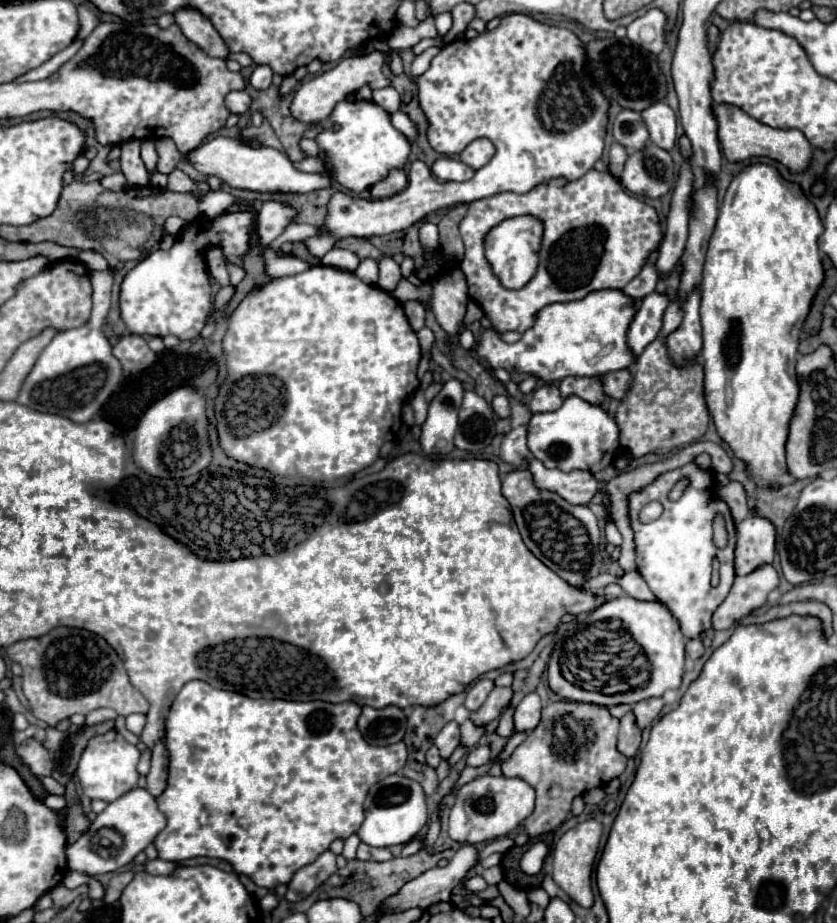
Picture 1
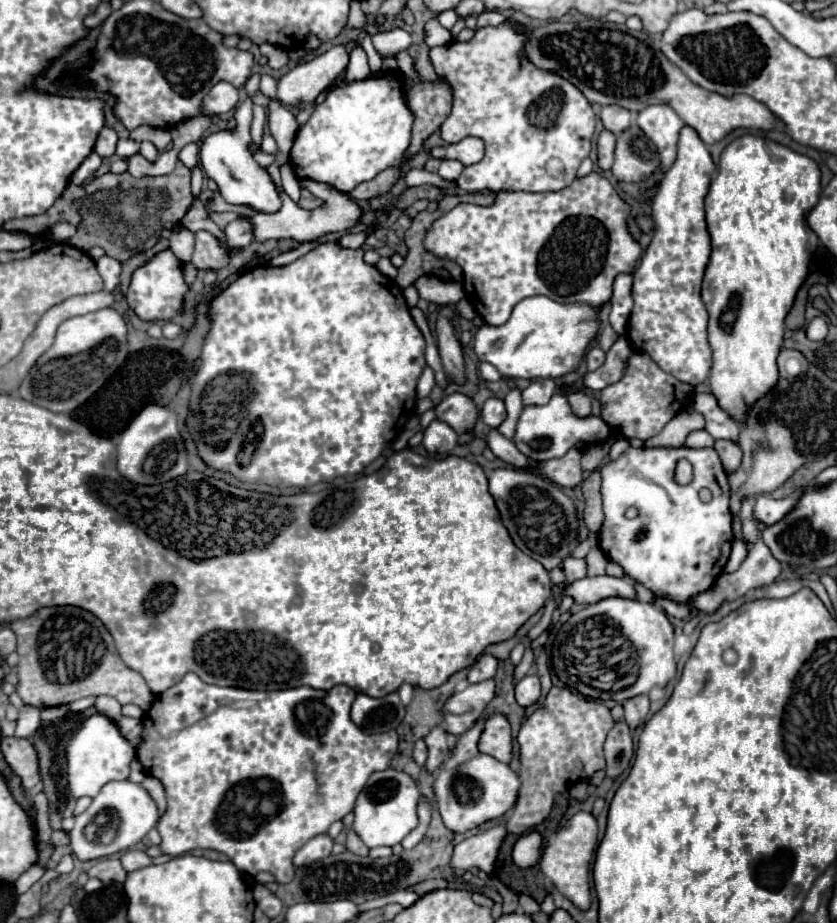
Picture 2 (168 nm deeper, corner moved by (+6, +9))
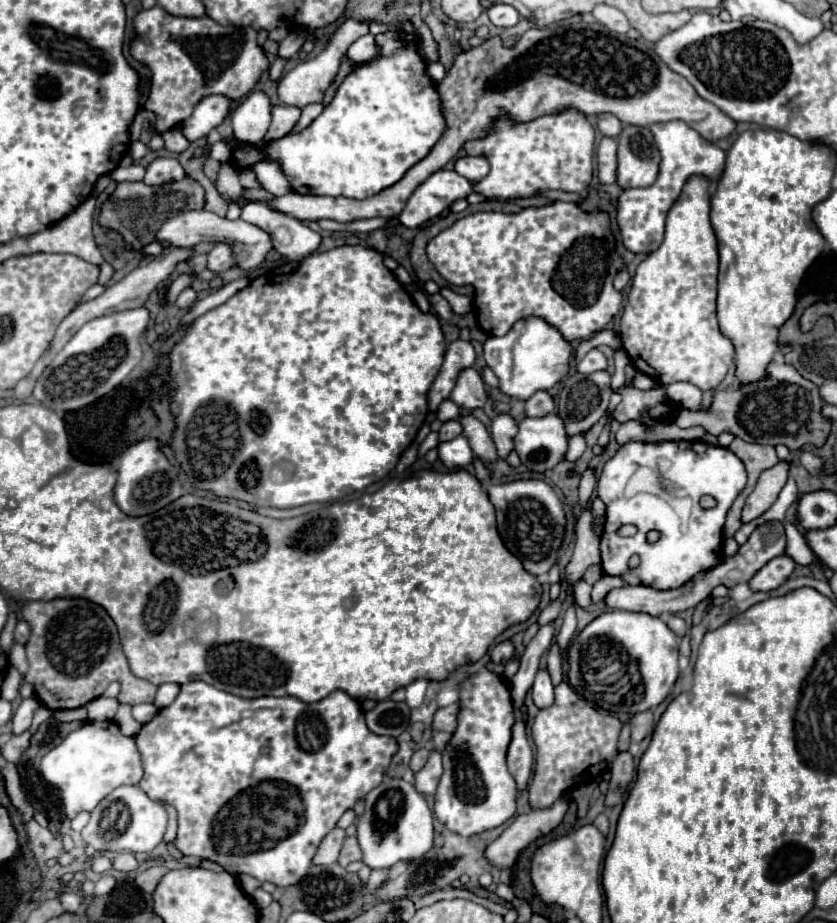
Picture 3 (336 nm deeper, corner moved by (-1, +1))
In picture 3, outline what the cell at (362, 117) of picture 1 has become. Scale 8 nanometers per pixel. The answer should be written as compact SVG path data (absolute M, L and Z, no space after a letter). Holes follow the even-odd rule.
M396 21L386 33L378 33L376 47L376 59L356 65L338 87L330 105L326 105L324 111L306 129L268 141L262 149L256 145L238 145L232 155L248 155L248 169L264 157L280 163L292 191L298 193L368 199L382 189L398 183L410 167L414 167L430 153L430 149L446 131L446 119L442 113L442 101L436 83L426 73L426 61L420 55L420 37L412 21ZM402 33L410 33L414 39L404 41L400 39Z

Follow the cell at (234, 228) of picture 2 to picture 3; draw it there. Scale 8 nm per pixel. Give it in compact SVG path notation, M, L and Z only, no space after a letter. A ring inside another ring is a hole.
M218 243L210 253L208 253L208 269L214 273L222 273L226 269L232 269L234 261L230 259L230 247L226 243Z

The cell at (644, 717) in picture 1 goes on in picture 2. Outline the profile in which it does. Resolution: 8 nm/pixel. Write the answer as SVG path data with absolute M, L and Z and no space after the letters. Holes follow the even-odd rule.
M637 695L631 697L623 703L625 707L625 721L631 729L635 729L641 721L645 721L647 713L649 713L649 697L647 695Z

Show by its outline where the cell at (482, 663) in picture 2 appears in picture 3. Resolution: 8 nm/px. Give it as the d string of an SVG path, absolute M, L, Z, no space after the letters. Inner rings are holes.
M508 639L508 641L502 641L502 643L498 643L498 645L494 645L494 649L492 649L492 661L494 663L506 663L512 655L514 655L514 643Z

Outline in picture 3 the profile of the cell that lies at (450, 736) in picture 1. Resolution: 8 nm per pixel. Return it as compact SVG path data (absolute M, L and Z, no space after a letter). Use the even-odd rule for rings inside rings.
M432 751L426 765L414 773L414 787L422 795L434 795L438 787L438 779L442 777L442 755L438 751Z

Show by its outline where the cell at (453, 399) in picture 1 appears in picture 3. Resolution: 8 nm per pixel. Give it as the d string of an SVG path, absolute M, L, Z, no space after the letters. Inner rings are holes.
M464 435L452 439L452 441L446 441L446 443L440 443L438 445L438 455L440 455L440 461L448 467L448 469L462 469L462 467L468 467L474 459L474 453L468 445L468 439Z

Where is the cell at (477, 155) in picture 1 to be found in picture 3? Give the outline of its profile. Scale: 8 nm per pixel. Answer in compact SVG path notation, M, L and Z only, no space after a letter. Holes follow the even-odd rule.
M462 157L456 161L456 173L466 177L472 183L482 181L490 171L490 165L484 157Z

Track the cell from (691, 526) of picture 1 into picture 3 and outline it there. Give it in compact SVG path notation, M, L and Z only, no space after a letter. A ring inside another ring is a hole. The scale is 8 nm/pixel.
M702 439L660 441L660 443L630 441L622 445L618 453L606 461L602 473L598 475L598 487L596 487L596 495L606 505L606 523L604 523L604 533L600 537L602 571L606 575L622 577L628 585L648 585L654 589L670 589L670 587L680 587L698 571L706 571L714 567L720 561L722 527L724 527L726 511L730 509L732 501L740 495L744 485L746 485L744 463L730 449L708 445ZM702 495L712 495L718 505L714 509L702 509L698 503ZM624 523L630 523L638 529L634 537L616 535L616 531ZM650 529L656 529L660 533L656 543L648 543L646 539ZM632 555L640 557L640 565L636 569L628 567L628 559Z

